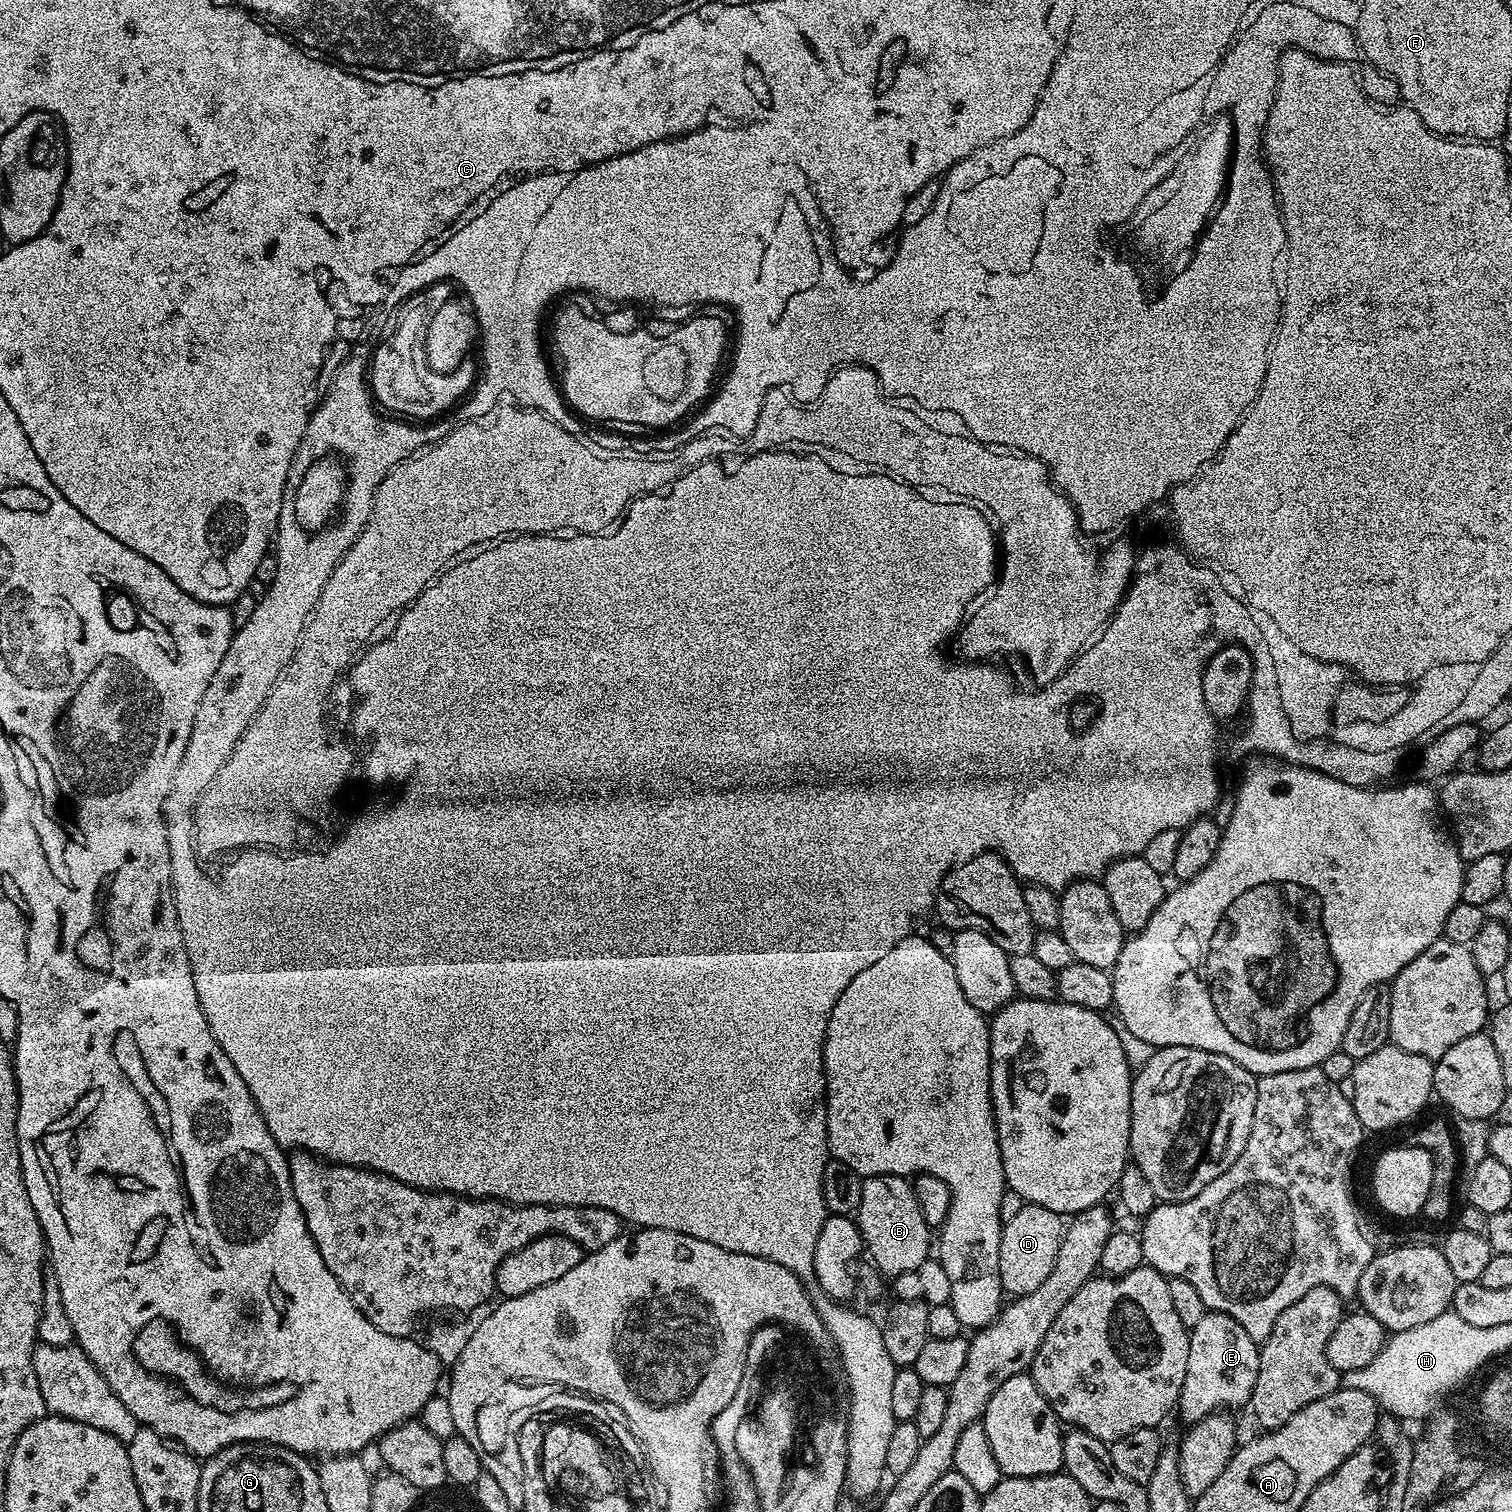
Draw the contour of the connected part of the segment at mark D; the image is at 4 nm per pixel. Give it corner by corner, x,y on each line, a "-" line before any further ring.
1021,1203
1019,1207
1009,1220
1007,1217
1003,1221
998,1250
1000,1281
1005,1293
1012,1298
1038,1290
1038,1286
1042,1286
1042,1282
1050,1278
1050,1272
1058,1262
1060,1238
1064,1235
1066,1227
1065,1217
1058,1215
1054,1210
1026,1203

